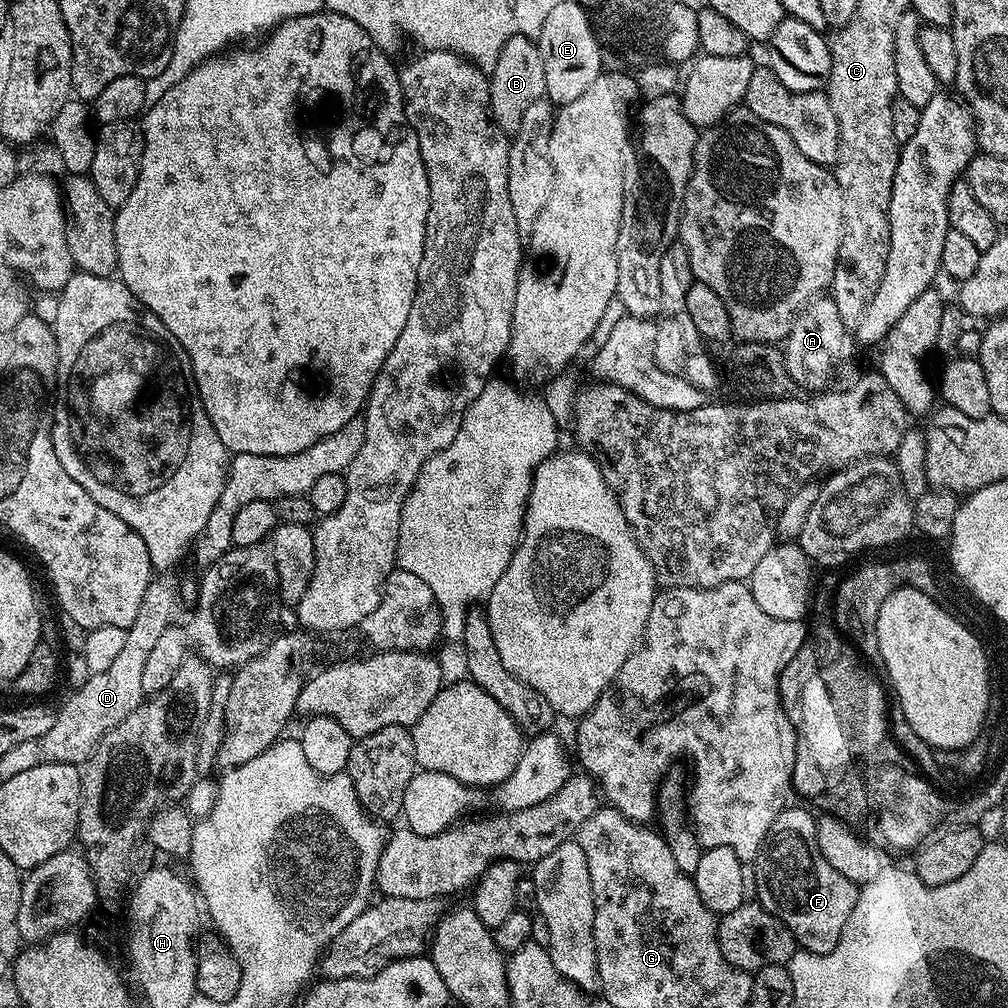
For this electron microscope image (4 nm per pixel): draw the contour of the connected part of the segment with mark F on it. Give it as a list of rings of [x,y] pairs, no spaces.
[[[784,807],[778,818],[774,818],[760,855],[754,861],[755,899],[792,931],[803,951],[824,956],[838,946],[842,930],[860,897],[860,888],[822,858],[816,837],[817,817],[804,808],[792,807]]]

